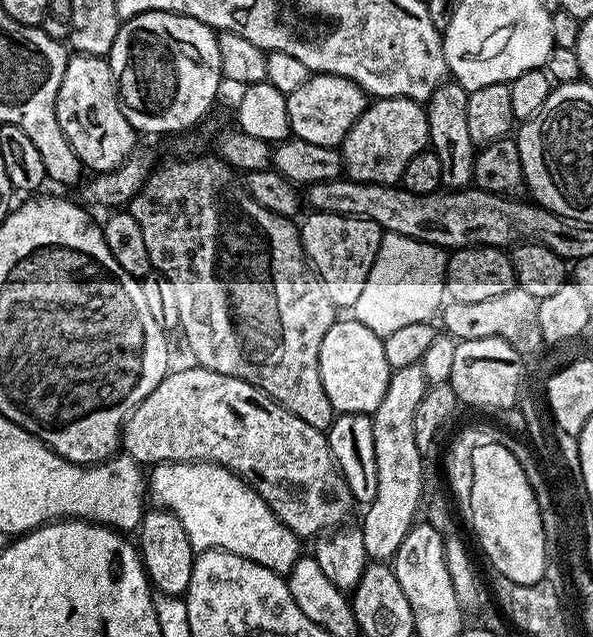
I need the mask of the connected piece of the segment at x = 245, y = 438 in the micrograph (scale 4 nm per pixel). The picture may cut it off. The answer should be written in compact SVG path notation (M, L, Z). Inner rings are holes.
M195 364L189 366L189 370L173 369L161 380L158 388L154 388L154 392L150 392L150 396L146 396L146 400L142 400L142 404L138 404L134 408L132 415L124 422L122 431L123 453L130 455L134 461L141 464L215 462L217 466L224 466L226 469L231 470L232 473L237 474L242 481L247 482L252 489L256 490L258 496L262 496L262 500L266 500L266 504L274 511L277 520L282 524L286 524L286 528L293 530L297 538L301 540L315 539L317 536L323 535L325 532L331 531L351 519L348 517L352 514L354 499L346 480L340 475L340 470L336 467L336 462L332 458L332 453L328 447L328 435L325 431L310 428L310 424L306 424L306 420L298 420L298 416L294 416L289 410L282 408L270 395L265 394L263 390L256 386L251 386L246 380L238 380L234 376L222 376L222 372L207 370L204 366Z

